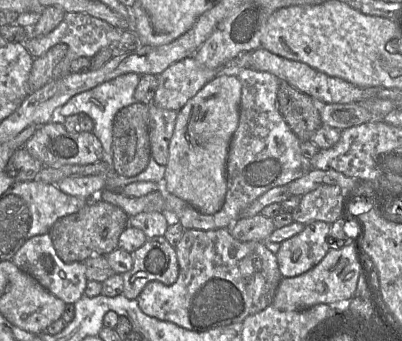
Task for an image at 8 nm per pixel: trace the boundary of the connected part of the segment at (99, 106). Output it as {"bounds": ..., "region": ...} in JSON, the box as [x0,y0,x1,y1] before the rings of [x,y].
{"bounds":[57,73,140,155],"region":[[[137,73],[123,74],[110,81],[101,83],[90,90],[74,95],[63,106],[57,109],[58,119],[77,113],[89,115],[94,122],[92,133],[100,140],[103,151],[106,154],[112,155],[114,117],[120,109],[137,102],[134,97],[134,92],[139,83],[140,76]]]}

